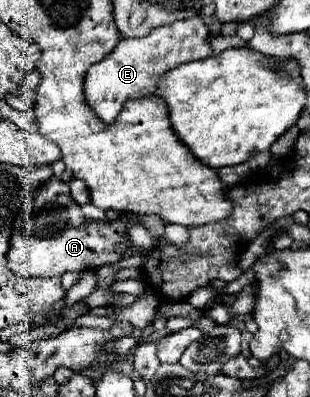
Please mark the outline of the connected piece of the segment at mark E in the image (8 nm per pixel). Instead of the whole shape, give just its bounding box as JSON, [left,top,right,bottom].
[85,16,211,124]

